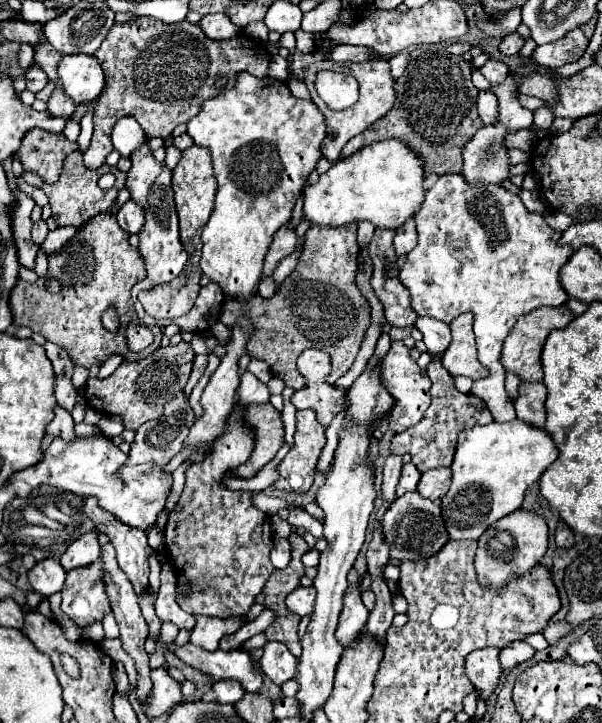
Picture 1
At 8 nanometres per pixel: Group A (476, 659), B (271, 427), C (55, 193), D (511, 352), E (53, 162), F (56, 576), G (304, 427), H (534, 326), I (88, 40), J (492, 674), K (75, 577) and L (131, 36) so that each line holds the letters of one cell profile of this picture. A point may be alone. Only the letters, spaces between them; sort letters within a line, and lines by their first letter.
A J
B
C
D H
E
F
G
I
K
L

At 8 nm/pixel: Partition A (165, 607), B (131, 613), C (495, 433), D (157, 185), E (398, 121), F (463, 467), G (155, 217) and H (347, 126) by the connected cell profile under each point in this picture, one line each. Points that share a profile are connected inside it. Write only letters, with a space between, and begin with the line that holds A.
A
B
C F
D G
E
H

